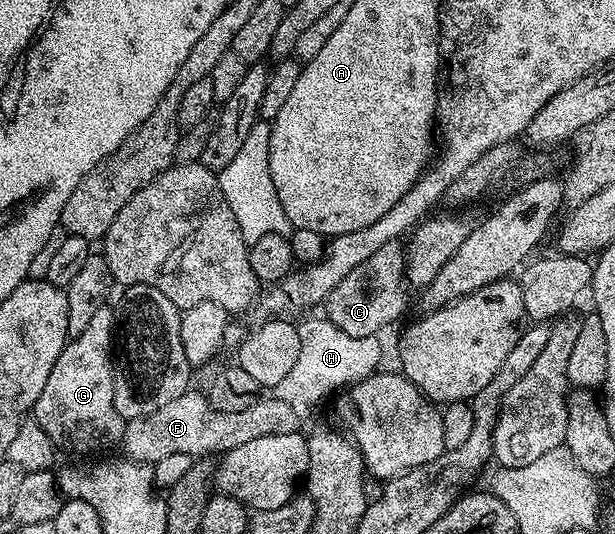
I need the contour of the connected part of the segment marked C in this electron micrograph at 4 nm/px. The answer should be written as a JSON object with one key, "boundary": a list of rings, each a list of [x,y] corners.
{"boundary":[[[389,241],[380,251],[364,259],[360,267],[352,267],[352,271],[332,287],[324,302],[324,313],[347,335],[377,337],[381,329],[401,319],[406,309],[406,289],[406,250],[398,241]]]}

